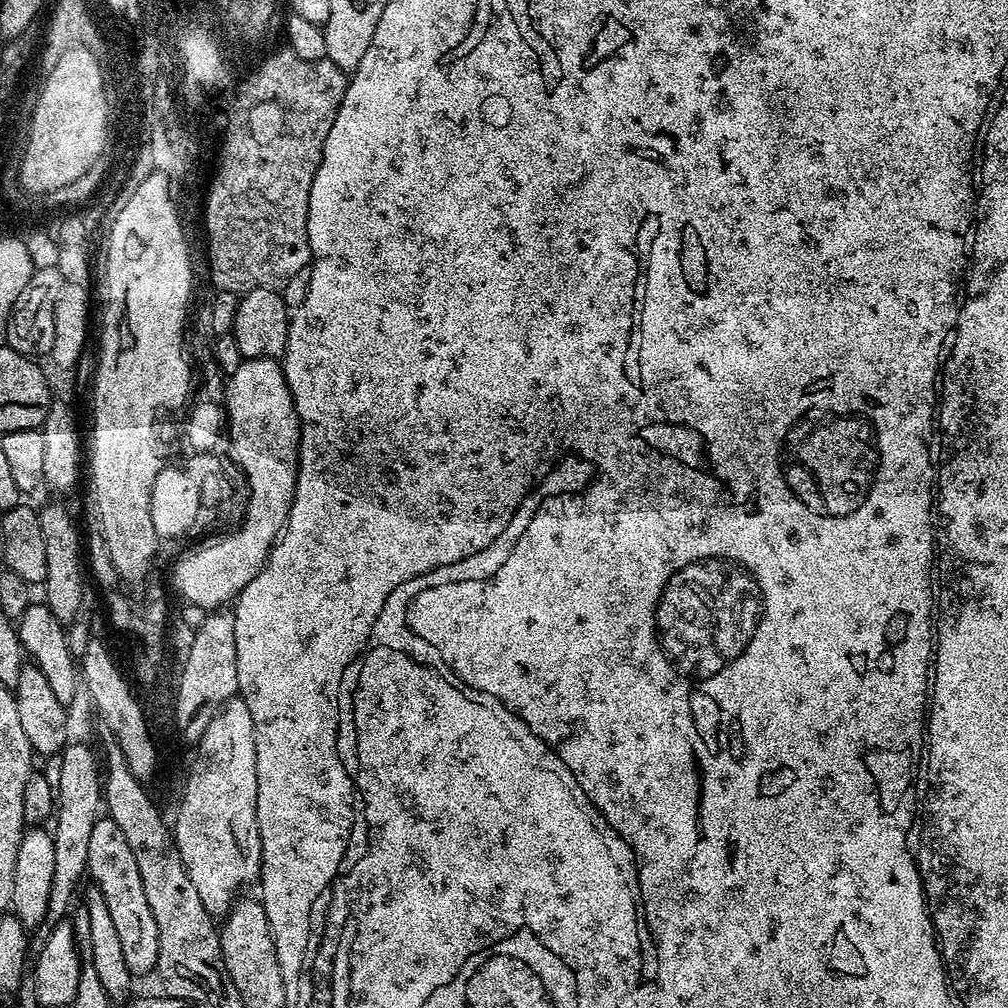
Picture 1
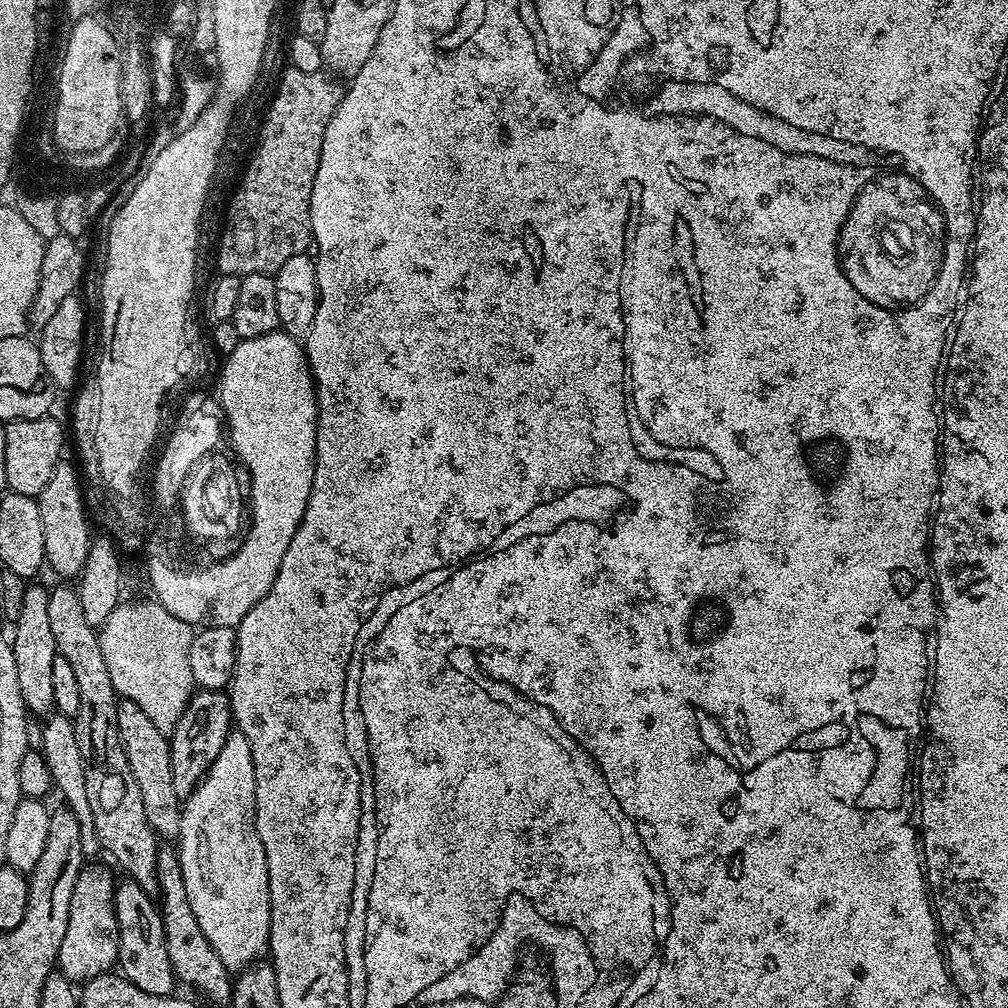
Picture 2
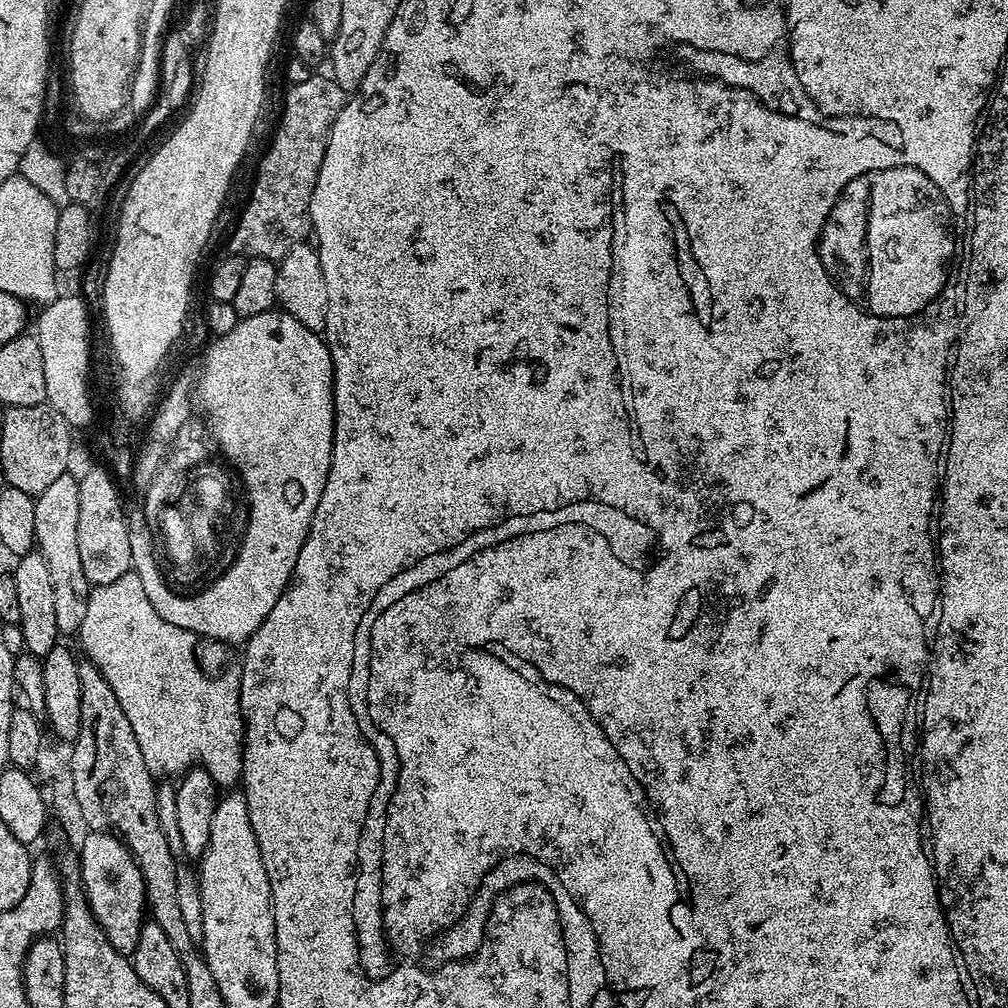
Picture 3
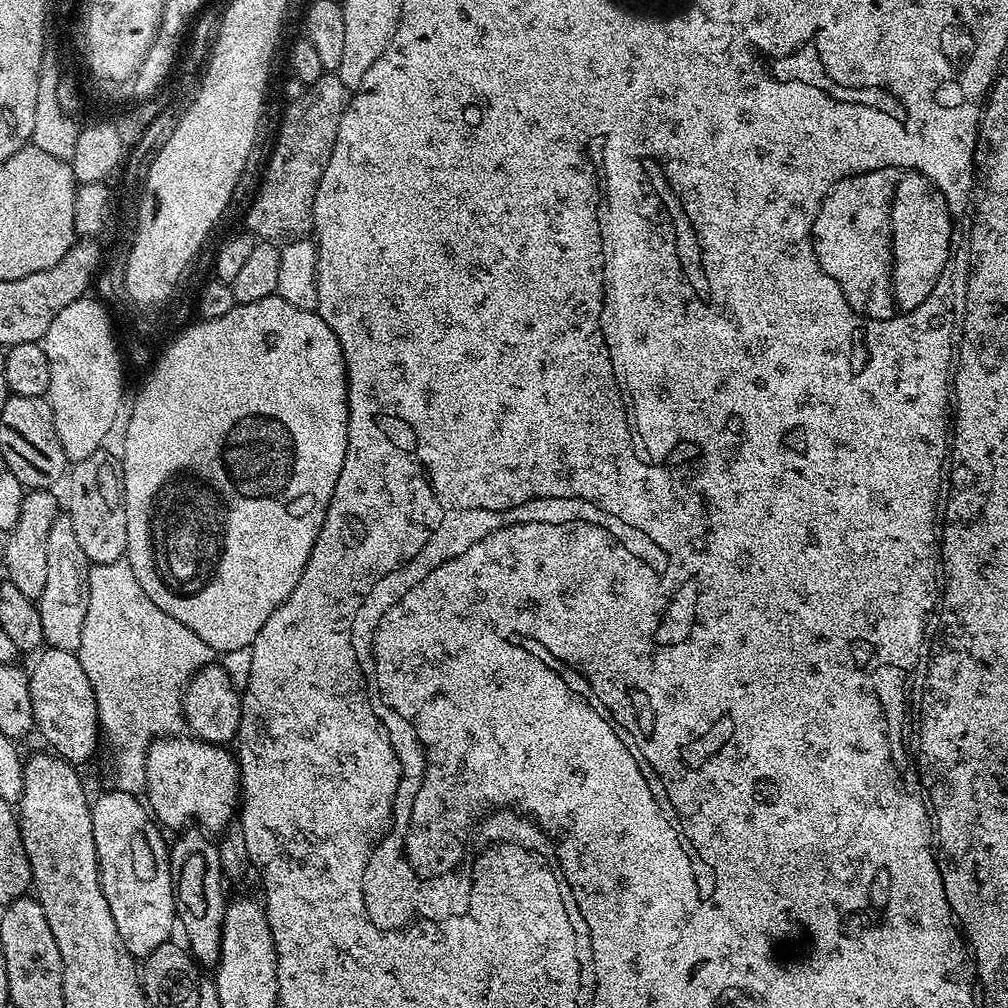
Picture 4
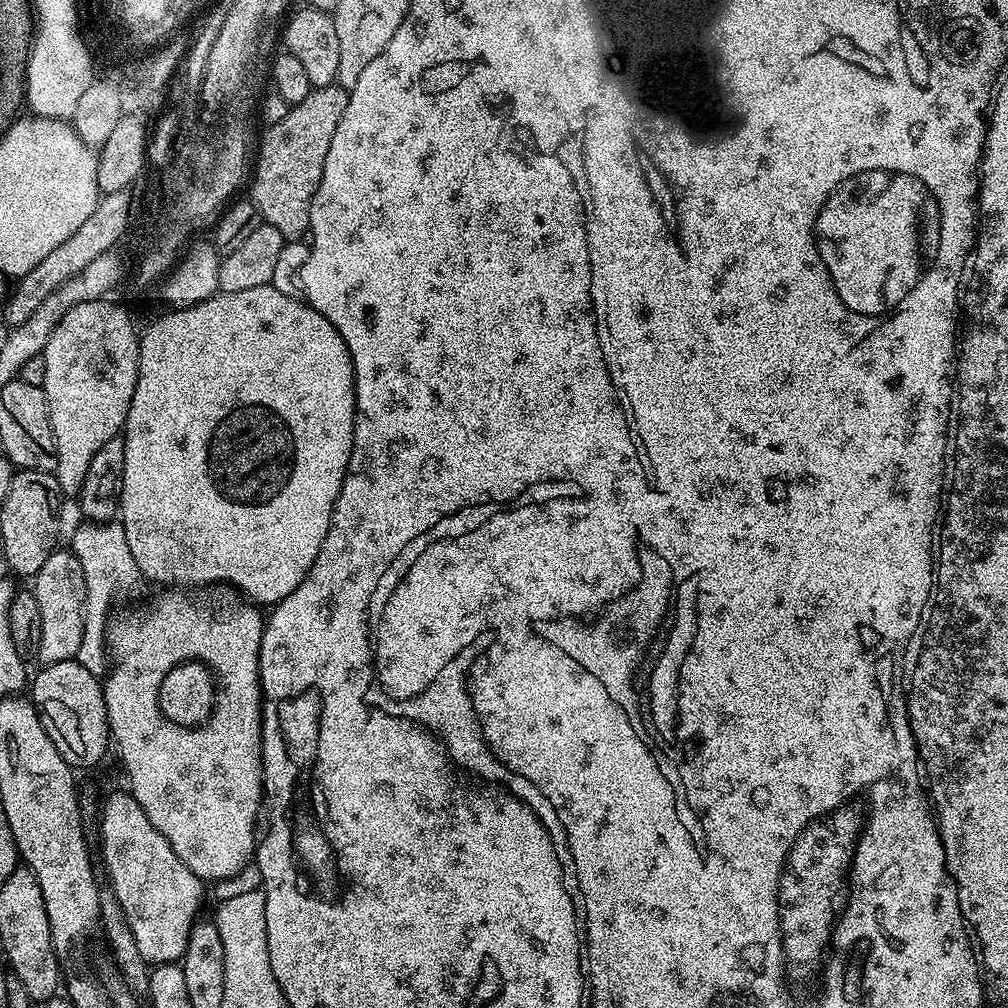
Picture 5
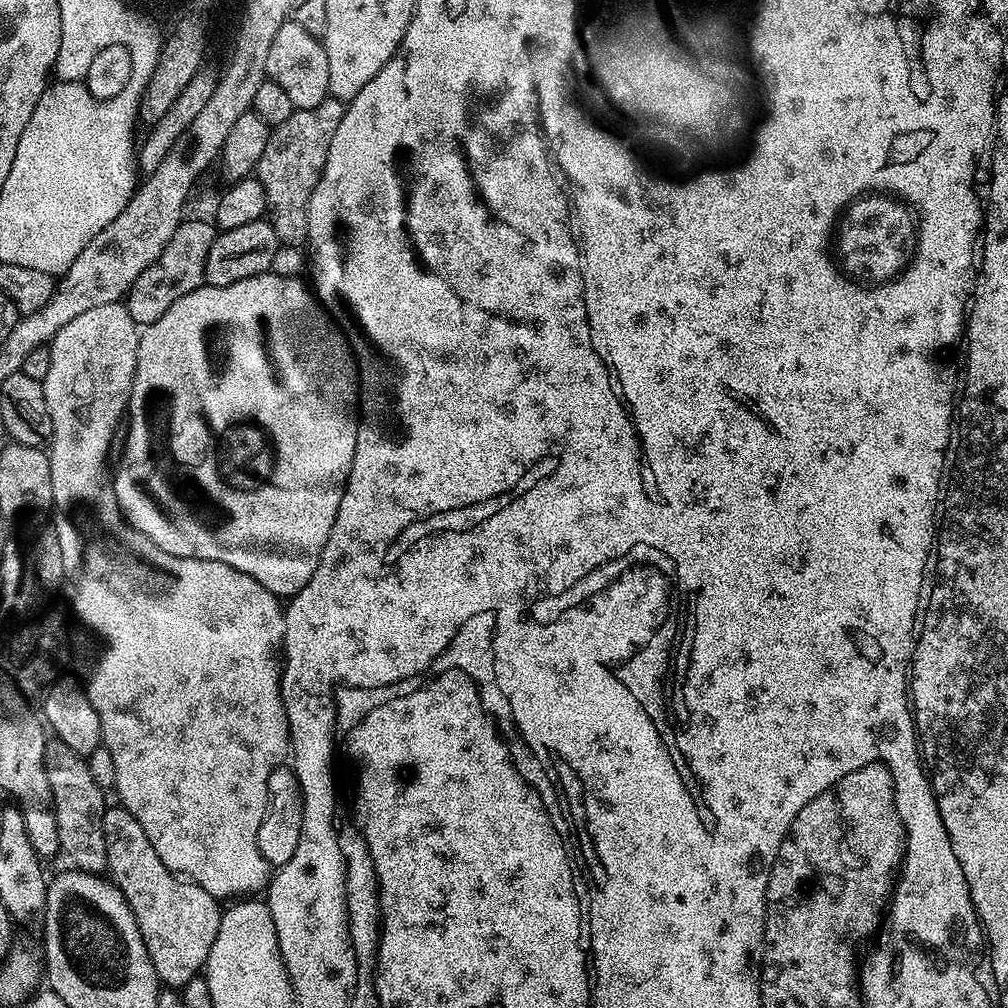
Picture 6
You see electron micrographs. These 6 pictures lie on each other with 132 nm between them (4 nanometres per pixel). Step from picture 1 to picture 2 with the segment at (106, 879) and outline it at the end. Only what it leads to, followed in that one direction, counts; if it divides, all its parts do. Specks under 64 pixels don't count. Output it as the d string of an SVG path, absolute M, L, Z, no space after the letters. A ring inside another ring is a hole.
M124 878L116 885L114 906L120 935L119 971L134 986L138 986L138 990L146 990L146 994L173 995L177 991L178 981L166 950L164 923L153 893L142 890L138 882Z

